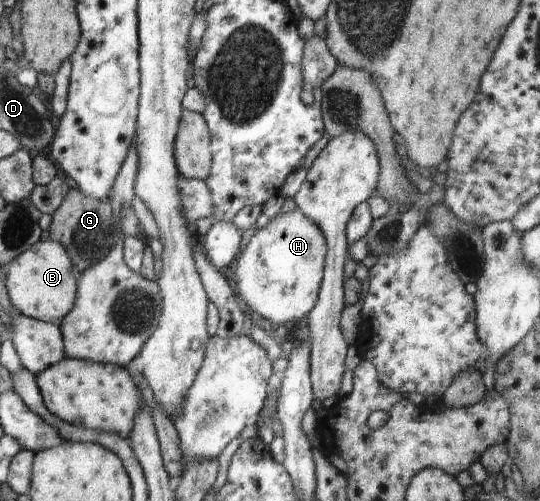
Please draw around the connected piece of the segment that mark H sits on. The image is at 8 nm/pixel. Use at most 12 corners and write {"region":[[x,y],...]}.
{"region":[[299,208],[258,229],[235,266],[264,324],[315,307],[327,250]]}

